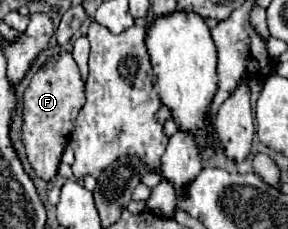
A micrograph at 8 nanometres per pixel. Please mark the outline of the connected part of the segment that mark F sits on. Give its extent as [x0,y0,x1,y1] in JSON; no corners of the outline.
[22,51,84,181]

